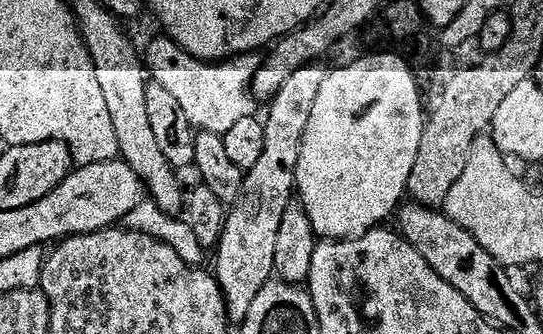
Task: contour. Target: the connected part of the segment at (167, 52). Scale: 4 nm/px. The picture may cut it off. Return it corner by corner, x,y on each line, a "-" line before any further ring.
159,34
142,48
146,71
158,86
162,86
181,104
192,127
219,136
232,129
242,118
256,116
258,101
252,95
252,79
260,69
259,55
238,56
223,62
195,60
189,52
181,50
166,34

